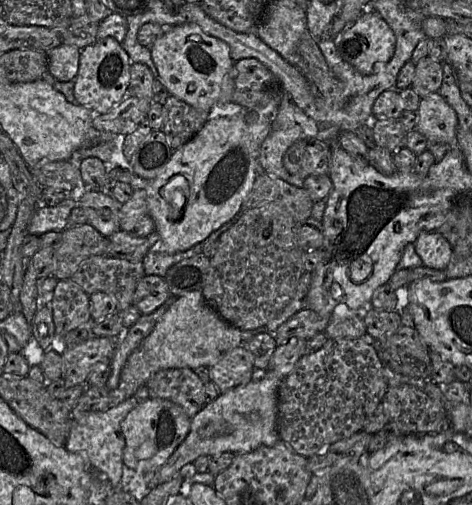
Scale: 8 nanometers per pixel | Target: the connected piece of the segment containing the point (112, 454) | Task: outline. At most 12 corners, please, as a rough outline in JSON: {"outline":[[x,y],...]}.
{"outline":[[134,396],[92,412],[73,426],[64,447],[86,456],[112,487],[121,482],[125,438],[121,422],[150,398]]}

